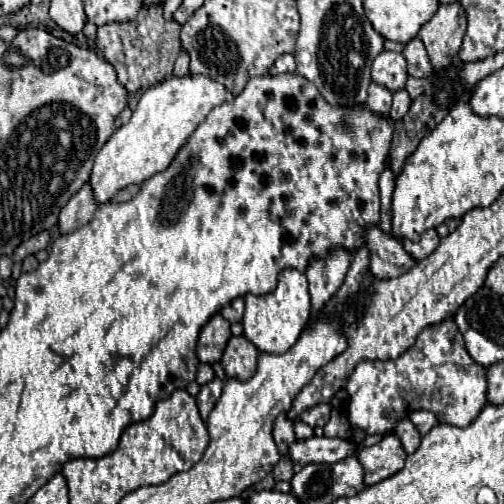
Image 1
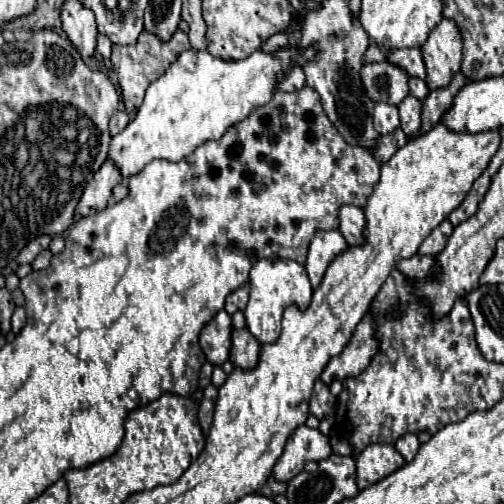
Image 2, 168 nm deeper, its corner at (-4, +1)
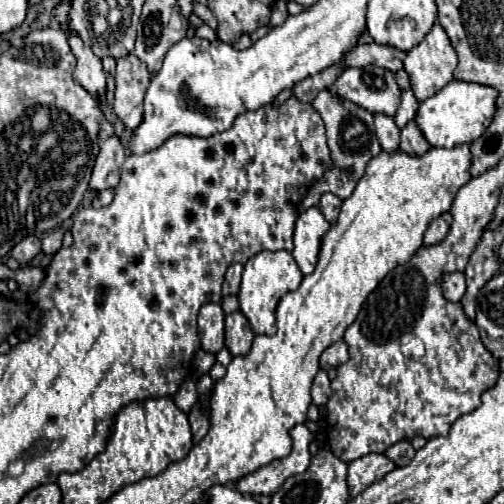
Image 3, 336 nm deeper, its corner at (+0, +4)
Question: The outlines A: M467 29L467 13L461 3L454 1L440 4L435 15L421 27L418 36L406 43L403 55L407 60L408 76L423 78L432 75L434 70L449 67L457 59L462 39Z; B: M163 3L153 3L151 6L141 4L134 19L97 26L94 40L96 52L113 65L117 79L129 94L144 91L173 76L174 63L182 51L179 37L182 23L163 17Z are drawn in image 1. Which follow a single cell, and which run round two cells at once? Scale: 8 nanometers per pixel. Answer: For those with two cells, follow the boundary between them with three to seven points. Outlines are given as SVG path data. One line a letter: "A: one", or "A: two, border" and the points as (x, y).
A: two, border (418, 36), (427, 53), (434, 69)
B: one

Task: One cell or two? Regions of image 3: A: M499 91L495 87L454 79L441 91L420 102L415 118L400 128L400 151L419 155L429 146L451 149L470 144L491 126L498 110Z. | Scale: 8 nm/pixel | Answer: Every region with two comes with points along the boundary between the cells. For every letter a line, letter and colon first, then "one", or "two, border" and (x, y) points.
A: two, border (414, 118), (414, 122), (430, 145)

